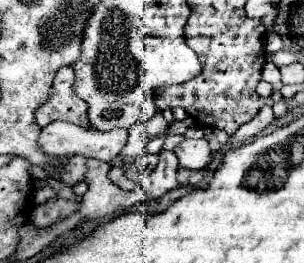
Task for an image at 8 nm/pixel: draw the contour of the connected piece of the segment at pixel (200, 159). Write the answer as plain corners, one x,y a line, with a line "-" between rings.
184,140
174,148
174,154
180,160
180,168
202,170
210,162
210,146
206,140

